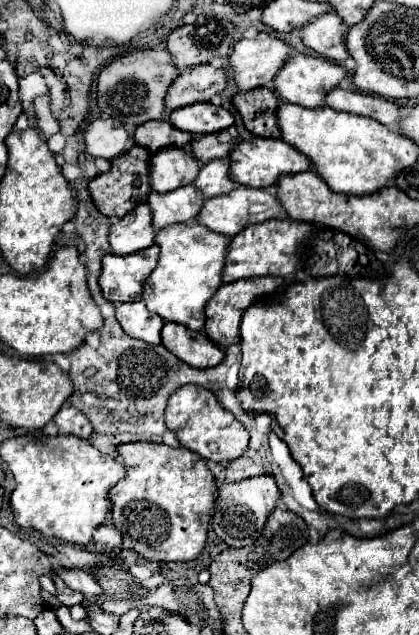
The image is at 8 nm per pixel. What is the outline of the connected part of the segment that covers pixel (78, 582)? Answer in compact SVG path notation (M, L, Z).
M58 568L54 570L56 576L60 576L64 580L64 584L70 588L70 590L76 590L76 592L82 592L84 594L84 600L90 600L94 596L100 596L102 594L102 588L98 586L96 580L92 580L92 576L84 570L76 570L76 568Z

